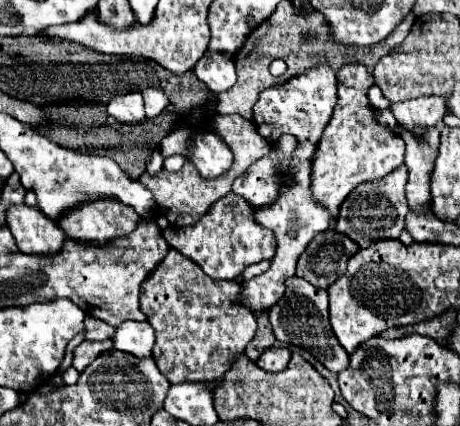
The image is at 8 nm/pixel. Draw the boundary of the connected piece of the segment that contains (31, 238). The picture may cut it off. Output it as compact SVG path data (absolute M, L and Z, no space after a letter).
M20 204L12 206L6 216L6 224L12 230L12 236L24 254L34 256L56 256L60 254L66 234L56 222L44 218L38 208Z

